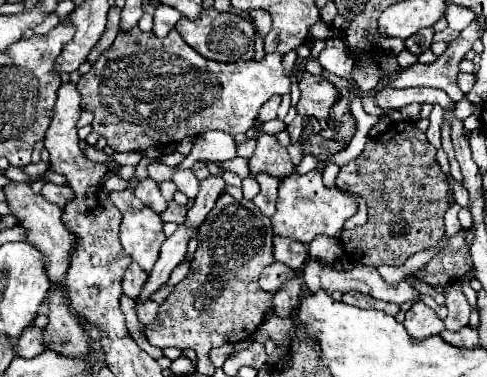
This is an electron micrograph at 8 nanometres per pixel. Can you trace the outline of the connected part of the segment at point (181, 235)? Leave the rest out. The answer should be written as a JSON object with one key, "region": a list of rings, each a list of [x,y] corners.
{"region":[[[178,226],[178,230],[164,240],[162,248],[160,248],[160,258],[154,264],[152,272],[148,274],[148,282],[144,284],[140,296],[136,298],[138,302],[146,302],[160,286],[164,286],[172,274],[172,270],[182,262],[182,258],[186,256],[188,250],[188,240],[192,236],[192,228],[184,228]]]}

